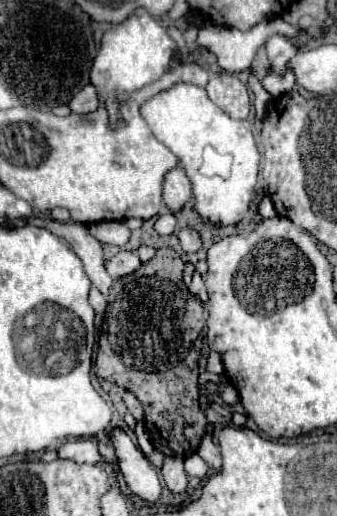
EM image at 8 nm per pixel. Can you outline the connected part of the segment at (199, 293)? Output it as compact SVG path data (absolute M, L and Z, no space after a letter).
M199 272L193 274L193 282L191 282L189 290L191 290L191 294L197 296L201 302L207 302L207 290L205 290L205 284L203 284L203 278L201 278Z

